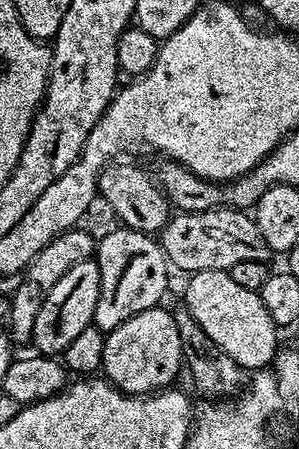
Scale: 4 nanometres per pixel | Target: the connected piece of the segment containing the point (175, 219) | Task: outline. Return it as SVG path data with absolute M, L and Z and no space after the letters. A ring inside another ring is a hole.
M226 206L172 215L159 233L159 241L168 263L186 274L201 270L230 271L239 262L257 260L266 263L273 254L260 236L254 217L244 209Z

